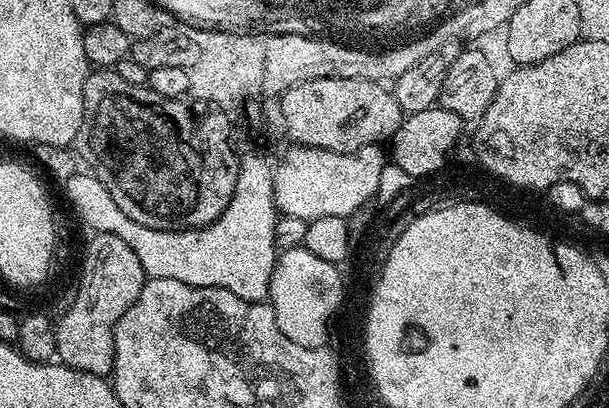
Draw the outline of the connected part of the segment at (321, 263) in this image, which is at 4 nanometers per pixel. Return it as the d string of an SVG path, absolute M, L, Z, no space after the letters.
M303 245L284 250L275 259L269 304L277 316L277 328L293 340L293 344L313 346L323 340L328 315L339 302L340 283L344 275L339 266L313 256Z

